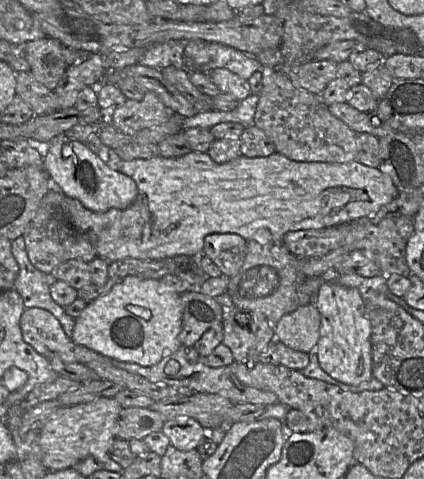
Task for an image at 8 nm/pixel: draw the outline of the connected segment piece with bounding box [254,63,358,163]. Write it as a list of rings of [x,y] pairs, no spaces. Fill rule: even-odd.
[[[260,63],[263,83],[259,93],[254,124],[264,131],[276,147],[276,151],[295,161],[347,163],[357,161],[357,133],[335,117],[319,95],[296,86],[279,68]]]

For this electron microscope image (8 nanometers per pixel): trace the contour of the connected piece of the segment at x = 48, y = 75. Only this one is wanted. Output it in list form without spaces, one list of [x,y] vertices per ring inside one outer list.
[[[43,37],[26,43],[25,56],[35,79],[50,90],[55,90],[68,65],[60,41]]]

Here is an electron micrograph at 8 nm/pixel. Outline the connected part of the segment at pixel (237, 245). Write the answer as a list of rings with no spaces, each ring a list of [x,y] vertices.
[[[213,233],[204,240],[203,254],[207,255],[229,277],[238,273],[244,264],[247,241],[238,234]]]

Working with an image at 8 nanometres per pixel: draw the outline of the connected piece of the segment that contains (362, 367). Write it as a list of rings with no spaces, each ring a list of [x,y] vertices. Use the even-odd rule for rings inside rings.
[[[323,282],[314,305],[321,317],[316,345],[320,367],[332,378],[345,384],[358,385],[370,380],[373,377],[371,323],[359,290],[336,282]]]

